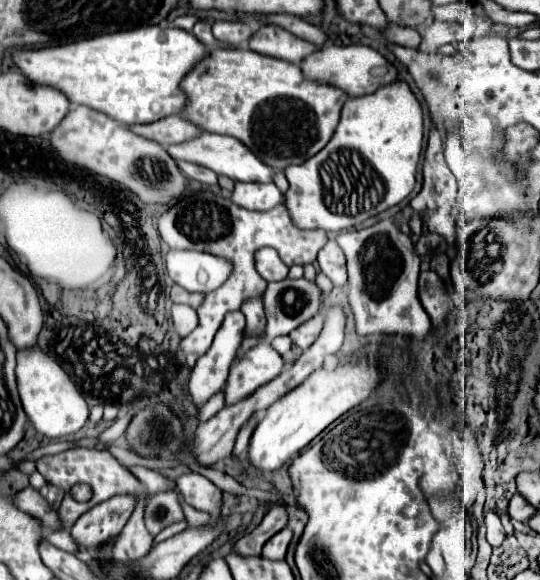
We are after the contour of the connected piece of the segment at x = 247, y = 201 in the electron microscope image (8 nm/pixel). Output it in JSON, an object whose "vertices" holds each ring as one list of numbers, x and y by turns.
{"vertices":[[236,182,232,190,232,202,246,210,270,210,282,202,282,192,276,184,256,184,256,182]]}

